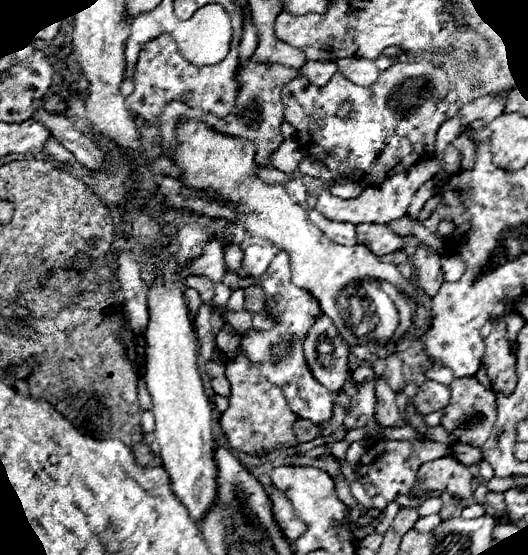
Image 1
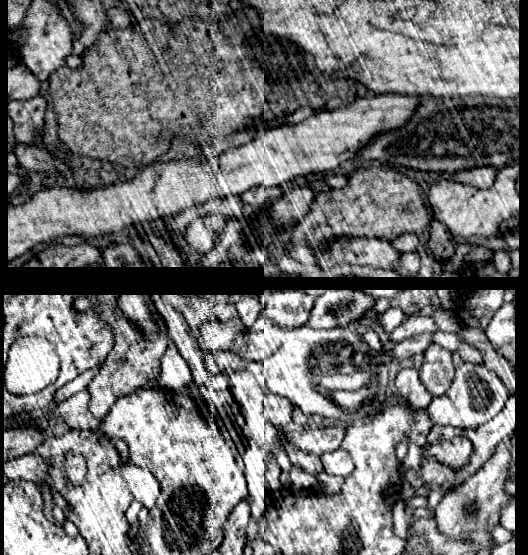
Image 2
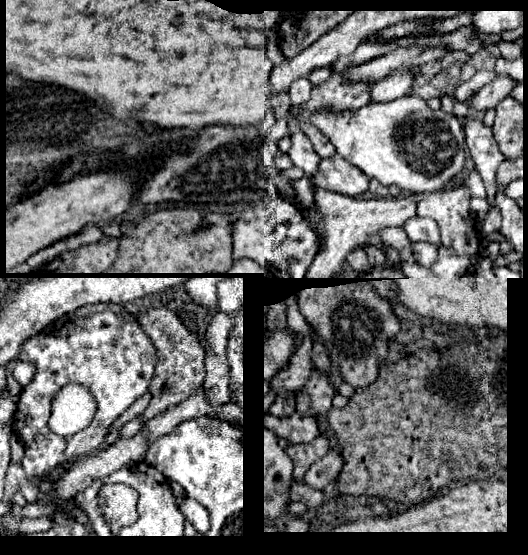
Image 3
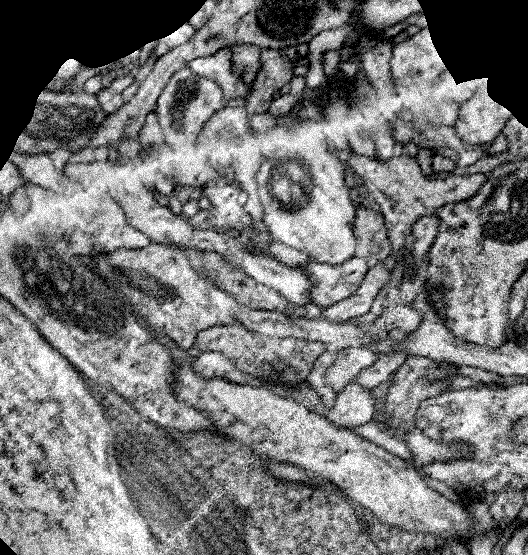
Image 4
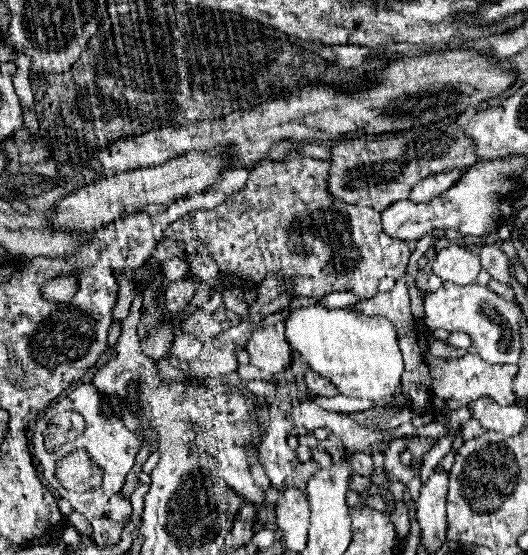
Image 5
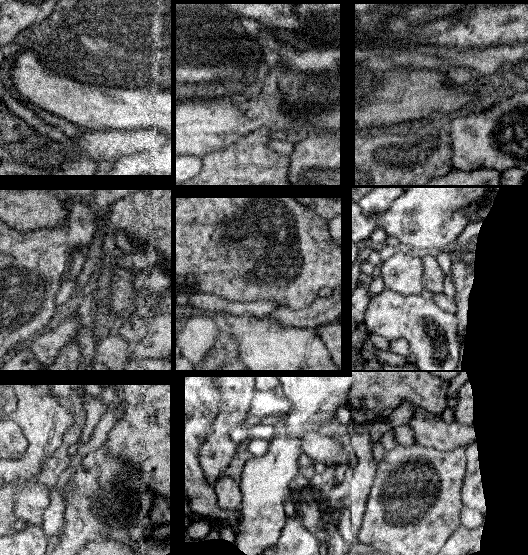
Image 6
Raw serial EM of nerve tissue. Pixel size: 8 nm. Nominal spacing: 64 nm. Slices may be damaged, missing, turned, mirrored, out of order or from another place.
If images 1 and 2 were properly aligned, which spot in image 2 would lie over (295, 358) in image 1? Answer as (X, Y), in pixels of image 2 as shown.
(340, 264)

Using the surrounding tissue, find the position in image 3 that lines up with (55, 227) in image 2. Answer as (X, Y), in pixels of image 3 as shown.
(81, 295)

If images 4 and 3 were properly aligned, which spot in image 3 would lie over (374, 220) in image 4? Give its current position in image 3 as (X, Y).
(347, 186)

